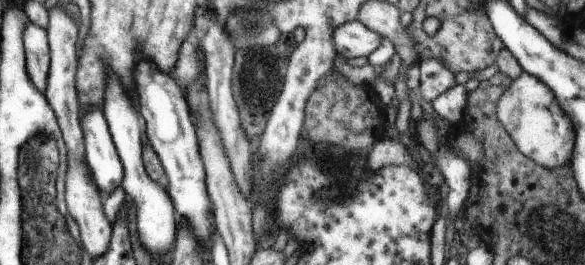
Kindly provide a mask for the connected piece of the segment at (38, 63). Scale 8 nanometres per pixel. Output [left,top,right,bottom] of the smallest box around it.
[22,20,50,92]

